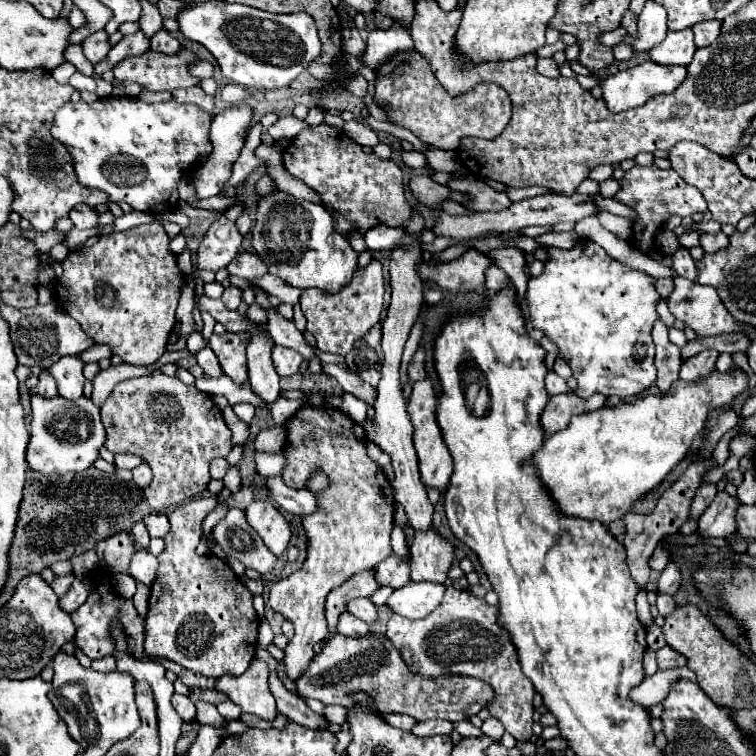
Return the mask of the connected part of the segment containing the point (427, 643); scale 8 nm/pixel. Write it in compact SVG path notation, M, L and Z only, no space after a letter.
M448 587L442 603L428 617L412 621L400 615L392 615L386 637L398 649L412 673L418 673L426 679L466 675L488 683L494 691L492 701L486 705L490 717L498 719L516 741L528 741L532 737L534 723L534 687L520 671L516 649L512 649L512 641L508 633L500 629L496 617L498 609L488 607L484 599L474 597L470 591L456 591L454 587Z

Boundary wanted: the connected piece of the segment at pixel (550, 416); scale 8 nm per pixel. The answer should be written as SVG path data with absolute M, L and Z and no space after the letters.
M574 393L550 397L546 409L540 415L540 425L542 425L544 435L552 435L556 431L562 431L564 427L568 427L570 419L574 415L602 409L606 405L606 401L608 399L604 395L592 395L588 399L580 399Z

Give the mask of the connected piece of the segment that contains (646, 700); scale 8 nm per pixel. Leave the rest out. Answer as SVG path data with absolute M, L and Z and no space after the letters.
M688 667L672 669L672 671L656 671L654 675L646 677L636 689L632 689L630 697L632 697L632 701L636 701L644 707L652 707L656 703L662 703L668 695L670 687L682 679L696 683L696 673L692 673Z

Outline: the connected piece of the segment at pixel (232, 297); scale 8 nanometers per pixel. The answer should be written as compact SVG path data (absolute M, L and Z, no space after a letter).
M230 285L226 291L224 291L224 295L222 295L222 303L228 307L228 309L238 309L238 305L240 305L240 295L242 295L242 291L238 289L238 287L234 287L234 285Z

